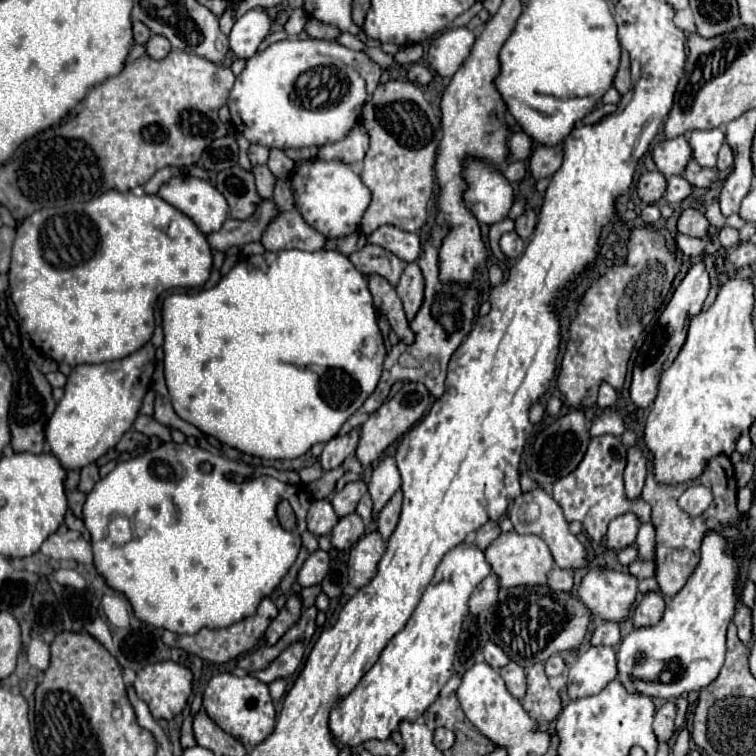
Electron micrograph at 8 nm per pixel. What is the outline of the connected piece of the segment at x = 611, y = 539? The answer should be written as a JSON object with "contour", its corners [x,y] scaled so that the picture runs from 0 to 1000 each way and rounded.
{"contour":[[[837,677],[821,680],[816,683],[808,693],[806,693],[806,704],[803,704],[803,722],[808,728],[824,728],[829,722],[835,722],[843,712],[843,701],[845,701],[848,690]]]}

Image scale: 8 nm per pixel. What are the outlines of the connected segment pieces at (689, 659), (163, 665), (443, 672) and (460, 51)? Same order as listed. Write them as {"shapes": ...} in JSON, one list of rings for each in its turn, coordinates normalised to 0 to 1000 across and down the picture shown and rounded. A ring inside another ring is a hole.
{"shapes":[[[[948,704],[935,706],[927,722],[925,749],[919,751],[919,757],[914,759],[903,780],[893,791],[885,794],[872,825],[843,831],[827,841],[816,862],[816,899],[829,910],[829,915],[845,915],[861,923],[885,926],[885,923],[898,923],[903,915],[927,913],[951,894],[951,886],[959,873],[959,836],[972,812],[972,799],[975,799],[975,788],[970,778],[972,778],[972,765],[975,765],[972,759],[978,757],[978,746],[972,743],[970,735],[959,733],[959,722],[962,720],[956,709],[951,709]],[[885,876],[896,876],[903,889],[893,889],[890,892],[893,897],[880,905],[880,902],[872,902],[872,894],[885,881]]],[[[218,873],[181,886],[176,910],[208,952],[226,952],[242,942],[253,918],[253,899],[250,884]]],[[[610,717],[589,733],[557,796],[538,820],[536,831],[525,836],[507,857],[501,873],[478,897],[470,913],[451,923],[435,950],[435,963],[448,987],[472,989],[483,979],[509,979],[530,952],[546,955],[581,921],[581,905],[599,894],[599,870],[604,844],[615,812],[618,794],[634,770],[649,759],[649,746],[642,743],[639,728],[623,717]]],[[[594,37],[567,61],[565,82],[581,101],[597,103],[620,74],[626,56],[628,45],[620,37]]]]}

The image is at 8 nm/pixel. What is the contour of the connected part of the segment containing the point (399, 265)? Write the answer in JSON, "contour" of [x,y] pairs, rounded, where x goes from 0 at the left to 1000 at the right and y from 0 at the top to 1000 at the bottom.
{"contour":[[[485,323],[480,331],[470,333],[464,339],[464,347],[483,365],[496,360],[496,362],[512,368],[520,378],[528,373],[528,365],[530,365],[533,354],[536,354],[536,347],[528,344],[520,333],[512,333],[504,325],[493,325],[493,323]]]}

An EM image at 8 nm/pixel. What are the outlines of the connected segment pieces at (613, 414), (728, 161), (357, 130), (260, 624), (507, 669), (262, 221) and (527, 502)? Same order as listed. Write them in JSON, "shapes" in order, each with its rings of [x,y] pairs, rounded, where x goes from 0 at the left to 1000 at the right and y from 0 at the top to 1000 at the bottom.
{"shapes":[[[[800,542],[780,566],[780,577],[795,577],[795,574],[811,574],[821,577],[827,571],[827,556],[819,542]]],[[[956,190],[954,198],[951,198],[951,212],[948,212],[948,225],[951,228],[959,228],[962,222],[967,222],[970,217],[970,201],[964,196],[964,190]]],[[[472,161],[470,169],[464,169],[464,175],[456,180],[456,185],[427,193],[422,201],[422,209],[427,209],[427,212],[451,209],[459,217],[467,217],[467,214],[480,212],[485,196],[488,196],[488,177],[485,177],[483,167],[478,161]]],[[[348,791],[337,815],[329,815],[329,817],[321,817],[319,823],[311,823],[306,825],[303,831],[292,831],[292,833],[276,833],[276,831],[266,831],[261,839],[255,841],[237,841],[237,839],[229,839],[229,836],[216,836],[216,849],[221,854],[234,854],[234,857],[242,857],[247,860],[250,865],[258,865],[269,873],[276,873],[276,876],[284,876],[284,878],[295,878],[295,876],[303,876],[308,870],[313,870],[316,865],[321,862],[329,862],[335,860],[335,854],[340,852],[340,847],[348,841],[348,836],[353,833],[356,823],[366,815],[366,802],[356,794],[356,791]]],[[[673,876],[671,881],[665,881],[665,884],[660,886],[660,892],[663,892],[663,897],[668,899],[673,915],[676,915],[681,923],[689,926],[689,923],[692,923],[692,915],[697,913],[697,905],[694,905],[694,886],[692,886],[687,878]]],[[[361,265],[345,267],[337,283],[329,291],[308,291],[303,288],[290,307],[274,312],[274,320],[282,331],[298,333],[306,325],[324,325],[329,320],[340,320],[353,302],[353,296],[366,286],[366,272]]],[[[718,646],[692,651],[689,656],[681,659],[681,664],[679,664],[679,696],[687,706],[708,706],[708,709],[718,712],[739,751],[758,754],[758,751],[769,751],[776,746],[776,733],[771,728],[771,720],[753,704],[753,693],[745,685],[742,669]]]]}

